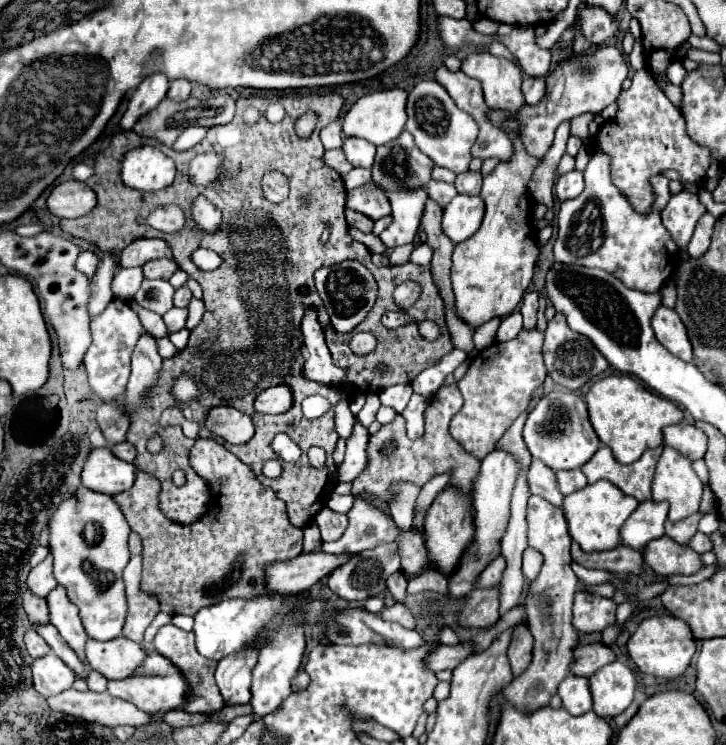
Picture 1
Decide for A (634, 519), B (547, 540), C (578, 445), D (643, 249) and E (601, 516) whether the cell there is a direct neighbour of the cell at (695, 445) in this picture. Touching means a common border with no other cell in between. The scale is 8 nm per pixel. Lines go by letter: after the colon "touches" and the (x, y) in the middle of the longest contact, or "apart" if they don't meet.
A: apart
B: apart
C: apart
D: apart
E: apart

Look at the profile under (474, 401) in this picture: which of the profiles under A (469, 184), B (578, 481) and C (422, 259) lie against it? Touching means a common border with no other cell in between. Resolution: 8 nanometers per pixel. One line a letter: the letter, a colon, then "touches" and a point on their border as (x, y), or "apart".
A: apart
B: apart
C: apart

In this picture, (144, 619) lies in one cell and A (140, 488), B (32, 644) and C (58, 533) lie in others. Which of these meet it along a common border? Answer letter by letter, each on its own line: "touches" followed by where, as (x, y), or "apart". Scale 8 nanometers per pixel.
A: touches (142, 571)
B: apart
C: touches (124, 583)

